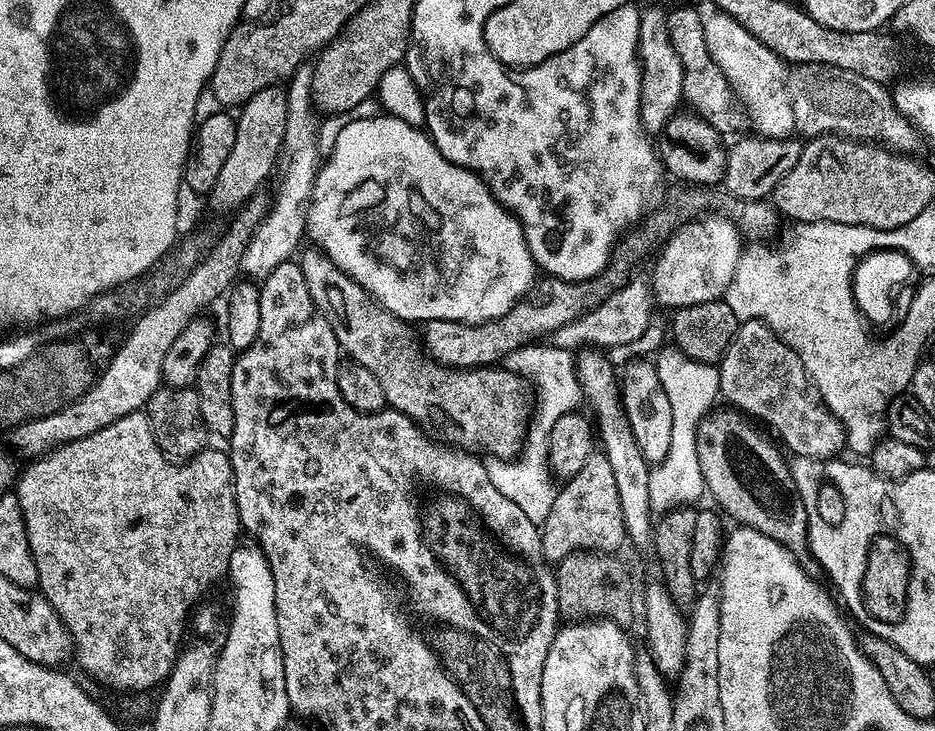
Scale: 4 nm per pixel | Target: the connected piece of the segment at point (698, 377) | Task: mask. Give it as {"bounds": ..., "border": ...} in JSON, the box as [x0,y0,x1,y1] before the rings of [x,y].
{"bounds":[649,344,720,514],"border":[[[674,344],[664,347],[655,359],[659,381],[670,401],[673,425],[670,448],[662,463],[649,471],[650,504],[654,514],[663,514],[674,507],[695,503],[705,493],[704,479],[698,461],[697,428],[719,399],[720,369],[717,365],[692,359]]]}

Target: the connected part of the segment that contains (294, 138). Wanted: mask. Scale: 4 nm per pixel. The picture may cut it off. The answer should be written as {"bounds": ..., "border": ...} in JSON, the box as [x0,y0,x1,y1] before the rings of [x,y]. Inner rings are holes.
{"bounds":[240,63,322,282],"border":[[[311,63],[299,64],[296,73],[286,84],[288,105],[286,106],[286,134],[282,149],[284,173],[280,176],[276,196],[274,192],[271,197],[270,207],[268,213],[264,215],[264,221],[250,238],[240,259],[240,272],[256,282],[264,281],[270,274],[270,270],[274,270],[274,266],[289,263],[301,247],[300,239],[303,241],[306,236],[308,201],[312,199],[312,187],[322,163],[322,152],[320,156],[321,117],[316,111],[316,105],[312,102],[312,69]]]}

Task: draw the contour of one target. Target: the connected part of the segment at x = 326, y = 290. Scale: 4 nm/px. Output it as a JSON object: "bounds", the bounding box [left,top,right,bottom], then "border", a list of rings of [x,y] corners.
{"bounds":[298,246,534,458],"border":[[[308,246],[308,249],[306,248],[307,247],[305,247],[303,251],[299,253],[298,263],[300,269],[302,270],[302,274],[308,283],[310,298],[314,298],[317,310],[320,311],[323,316],[328,317],[330,326],[334,330],[336,340],[340,343],[341,349],[343,349],[347,355],[349,352],[349,354],[352,355],[349,357],[351,357],[355,363],[366,366],[366,370],[370,370],[370,374],[374,374],[374,378],[378,378],[378,382],[382,382],[384,398],[389,409],[406,413],[411,420],[416,421],[416,423],[421,426],[428,426],[428,423],[432,423],[436,428],[445,428],[445,430],[448,431],[454,439],[456,439],[453,441],[455,441],[457,445],[463,446],[465,449],[480,450],[476,448],[485,448],[485,450],[488,451],[488,454],[493,454],[500,458],[512,458],[515,457],[517,453],[519,453],[516,451],[518,451],[519,448],[524,444],[524,431],[526,431],[527,428],[530,428],[530,419],[534,412],[533,407],[531,406],[532,398],[530,395],[530,384],[529,381],[525,379],[525,377],[509,370],[507,367],[504,367],[505,369],[500,368],[501,366],[446,368],[444,365],[436,363],[435,360],[429,358],[426,355],[425,349],[418,343],[417,333],[416,336],[414,333],[412,333],[413,325],[409,323],[409,321],[400,320],[399,317],[395,316],[392,312],[388,312],[385,310],[385,308],[377,306],[374,303],[371,295],[364,291],[364,287],[358,282],[351,280],[351,278],[349,278],[341,268],[334,266],[332,259],[330,259],[330,257],[328,257],[328,255],[326,255],[325,252],[323,252],[320,248],[315,246]]]}

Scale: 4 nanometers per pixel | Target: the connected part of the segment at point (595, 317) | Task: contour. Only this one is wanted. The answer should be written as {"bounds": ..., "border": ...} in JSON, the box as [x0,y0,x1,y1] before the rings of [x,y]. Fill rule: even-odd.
{"bounds":[550,279,654,350],"border":[[[625,279],[595,308],[585,311],[584,315],[553,332],[550,336],[551,343],[555,347],[569,350],[580,350],[585,346],[597,346],[609,350],[608,348],[616,348],[619,344],[634,343],[647,330],[648,323],[652,320],[654,293],[647,279],[630,279]]]}

